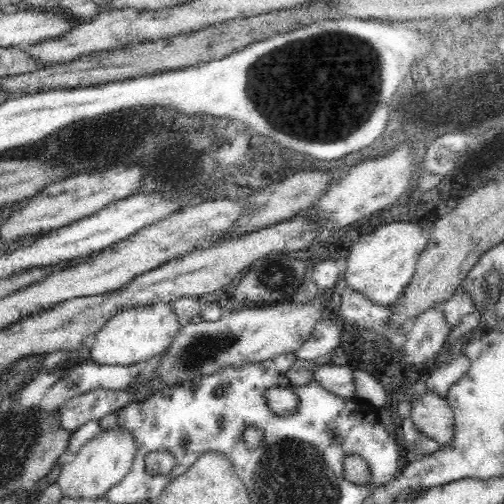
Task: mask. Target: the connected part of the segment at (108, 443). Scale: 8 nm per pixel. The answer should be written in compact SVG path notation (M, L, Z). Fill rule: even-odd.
M120 427L114 431L102 431L79 450L73 461L62 464L57 481L61 493L72 500L96 500L104 497L110 488L126 477L132 466L134 452L136 443L128 431L122 431Z

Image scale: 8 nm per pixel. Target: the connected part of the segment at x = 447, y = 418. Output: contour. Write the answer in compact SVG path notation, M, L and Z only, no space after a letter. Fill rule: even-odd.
M428 391L416 401L416 404L414 404L409 413L409 417L423 435L435 440L441 447L448 444L454 438L454 415L446 398L443 396L438 396Z

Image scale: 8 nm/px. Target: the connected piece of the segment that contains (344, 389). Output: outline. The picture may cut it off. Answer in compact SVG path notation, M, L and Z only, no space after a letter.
M320 365L313 376L313 389L315 389L315 382L317 382L317 386L322 385L328 392L342 398L355 400L357 397L356 387L354 386L354 369L348 368L348 366Z

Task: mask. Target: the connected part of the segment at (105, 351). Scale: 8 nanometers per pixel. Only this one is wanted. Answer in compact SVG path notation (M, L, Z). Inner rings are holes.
M156 303L120 311L95 334L90 346L90 360L101 365L143 365L150 358L160 355L176 339L180 328L171 303Z

